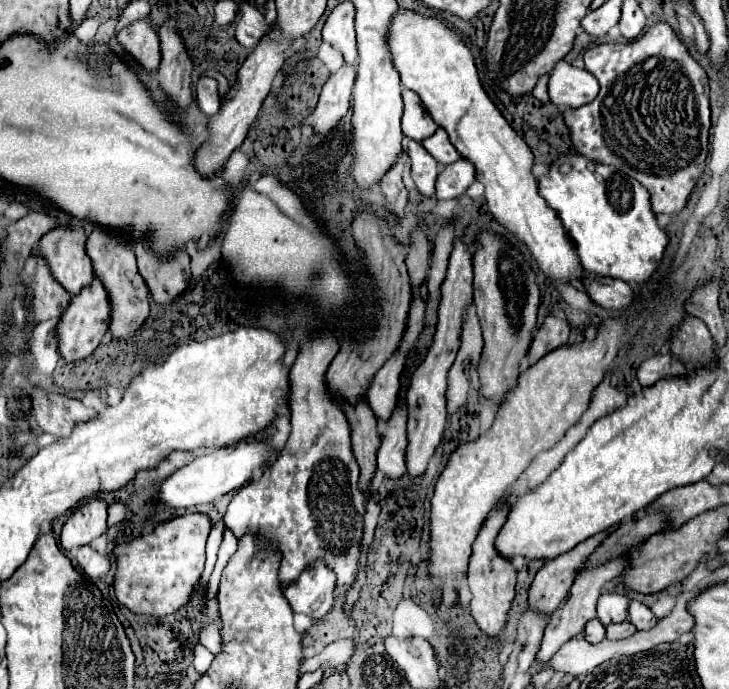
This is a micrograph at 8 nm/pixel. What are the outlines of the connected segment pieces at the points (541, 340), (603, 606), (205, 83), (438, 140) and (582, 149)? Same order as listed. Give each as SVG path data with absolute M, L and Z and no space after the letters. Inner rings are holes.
M547 316L543 326L537 330L537 334L533 338L533 344L529 350L529 364L533 366L545 354L565 346L569 332L571 332L571 328L569 328L567 320L557 320L555 316Z
M605 592L597 602L597 618L603 626L613 622L623 622L627 618L629 598L615 592Z
M199 78L197 104L199 104L199 110L207 116L213 116L219 110L221 98L219 98L219 90L217 90L217 82L213 78Z
M437 128L437 132L429 138L425 138L423 148L439 162L439 164L453 164L455 160L459 160L459 152L455 150L455 146L449 142L449 136L443 128Z
M665 22L653 24L647 32L637 36L637 40L589 48L583 60L587 70L597 78L601 90L593 102L565 112L573 146L589 160L613 166L637 178L649 190L655 214L679 214L703 176L709 154L711 110L705 70L691 58L687 46Z

